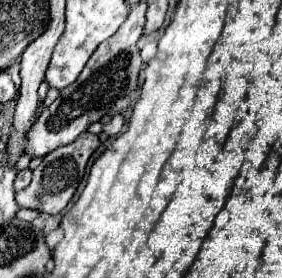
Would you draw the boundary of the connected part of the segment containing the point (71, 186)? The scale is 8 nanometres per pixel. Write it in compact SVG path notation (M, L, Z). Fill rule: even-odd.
M84 132L78 136L76 142L68 144L68 146L60 146L54 152L50 152L48 156L44 156L42 164L38 168L34 168L34 176L28 188L24 188L22 192L16 194L16 202L22 208L36 208L40 212L46 214L58 214L66 208L66 204L70 202L70 198L74 196L78 184L84 178L84 170L86 170L86 162L88 158L94 154L94 150L100 146L100 140L96 134Z

